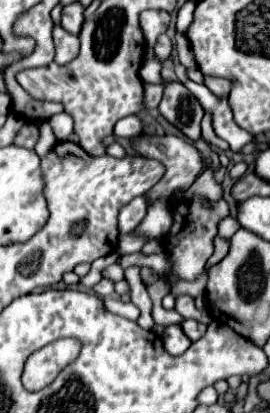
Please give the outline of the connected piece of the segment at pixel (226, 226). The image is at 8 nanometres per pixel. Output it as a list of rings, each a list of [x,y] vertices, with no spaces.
[[[226,217],[226,219],[222,219],[220,225],[218,225],[218,235],[220,235],[222,239],[230,239],[236,229],[240,229],[238,221],[236,221],[234,217]]]

